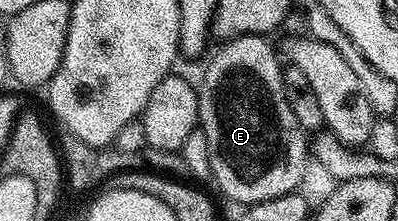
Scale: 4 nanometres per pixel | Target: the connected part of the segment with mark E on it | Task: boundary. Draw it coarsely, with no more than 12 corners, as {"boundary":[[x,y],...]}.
{"boundary":[[237,35],[198,83],[212,179],[239,205],[293,194],[309,140],[277,48]]}

